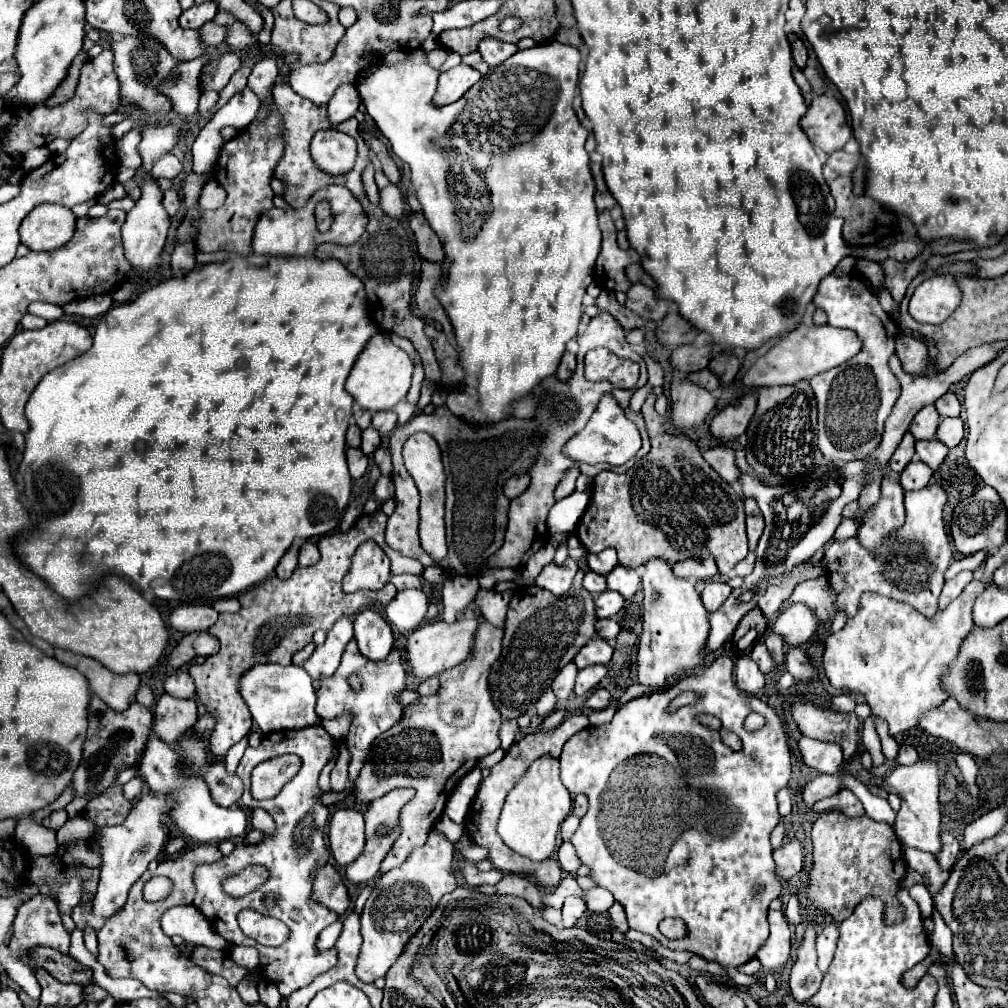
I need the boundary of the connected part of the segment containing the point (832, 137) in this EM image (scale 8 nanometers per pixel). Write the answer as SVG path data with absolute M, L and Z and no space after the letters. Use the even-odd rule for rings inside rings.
M818 95L812 99L806 115L800 119L802 131L808 139L826 153L834 153L852 137L846 125L846 111L838 99Z

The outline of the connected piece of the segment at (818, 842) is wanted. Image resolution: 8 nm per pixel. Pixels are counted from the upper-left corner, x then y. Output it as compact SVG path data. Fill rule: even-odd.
M824 811L812 827L812 845L808 897L814 909L840 923L860 901L872 895L884 901L884 921L888 925L904 921L904 907L896 899L896 889L900 889L908 865L892 825L876 823L866 815L850 819L840 811Z

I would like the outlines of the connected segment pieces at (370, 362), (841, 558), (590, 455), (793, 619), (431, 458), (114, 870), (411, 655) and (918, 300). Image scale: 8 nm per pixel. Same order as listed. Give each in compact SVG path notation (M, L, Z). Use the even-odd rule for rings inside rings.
M376 333L370 337L366 347L356 359L356 365L352 367L348 379L346 379L346 391L368 411L384 411L392 409L398 401L402 401L410 389L412 379L412 361L408 353L404 353L400 347L396 347L386 333Z
M930 483L916 493L906 493L906 523L900 531L888 537L888 541L884 541L878 557L860 549L854 537L846 541L832 541L828 545L824 553L828 557L828 581L836 593L836 605L844 609L848 617L856 615L860 607L860 597L866 591L886 595L900 603L908 603L928 619L936 615L938 595L944 583L944 571L954 557L942 521L942 509L946 501L948 497L944 489L936 483Z
M606 394L602 397L598 409L592 414L586 427L568 439L568 443L562 447L562 453L576 463L624 465L628 459L636 455L638 449L640 449L640 433L636 425L624 417L614 397Z
M794 603L792 607L788 607L778 615L770 631L780 635L786 645L802 647L816 635L816 629L818 629L818 623L812 611L802 603Z
M416 433L404 443L404 465L412 479L416 481L416 487L420 491L420 523L418 523L418 533L420 533L420 543L424 551L432 559L444 559L448 549L446 549L446 535L444 535L444 485L446 485L446 473L442 465L442 453L438 443L428 437L426 433Z
M146 791L140 795L132 811L128 813L126 821L118 827L104 827L100 829L98 837L94 837L102 849L102 873L100 873L100 883L98 891L92 899L92 913L98 917L112 917L118 913L126 899L128 899L128 889L140 879L140 875L146 871L148 863L152 859L160 859L162 849L164 849L164 827L162 827L162 817L166 817L170 809L170 801L166 797L160 797L158 793Z
M466 613L460 621L454 621L452 625L444 621L434 621L434 623L426 623L424 627L418 627L416 631L412 631L406 639L406 661L412 669L412 675L422 683L458 665L460 661L464 661L468 649L472 647L474 631L476 631L476 617L472 617L472 613Z
M936 275L920 283L912 295L910 315L918 323L940 325L960 305L962 293L952 275Z

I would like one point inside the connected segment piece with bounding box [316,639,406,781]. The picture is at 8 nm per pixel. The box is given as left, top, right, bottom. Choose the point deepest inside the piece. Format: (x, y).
(375, 707)

